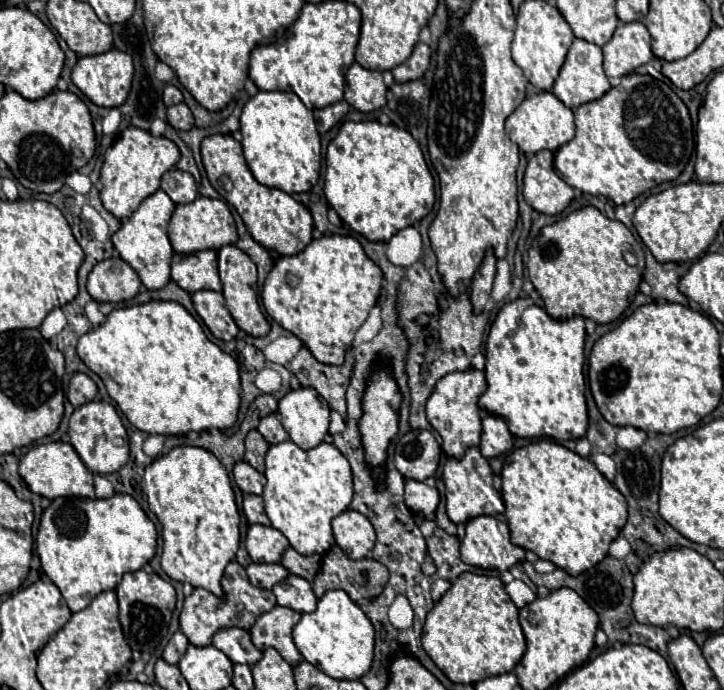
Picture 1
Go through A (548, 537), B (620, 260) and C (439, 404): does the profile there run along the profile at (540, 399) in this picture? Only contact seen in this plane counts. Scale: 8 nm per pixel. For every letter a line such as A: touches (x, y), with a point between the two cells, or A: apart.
A: touches (550, 440)
B: touches (559, 319)
C: touches (483, 392)

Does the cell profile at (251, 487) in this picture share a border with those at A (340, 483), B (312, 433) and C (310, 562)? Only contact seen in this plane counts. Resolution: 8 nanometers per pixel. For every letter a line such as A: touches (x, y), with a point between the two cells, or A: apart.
A: touches (264, 483)
B: apart
C: apart

